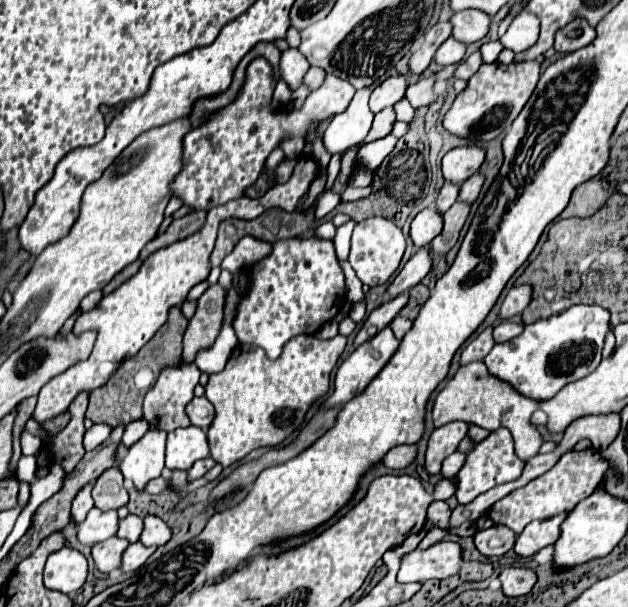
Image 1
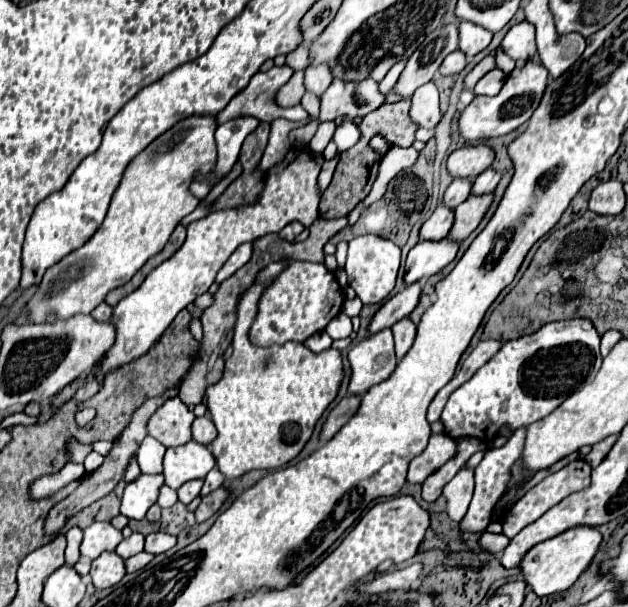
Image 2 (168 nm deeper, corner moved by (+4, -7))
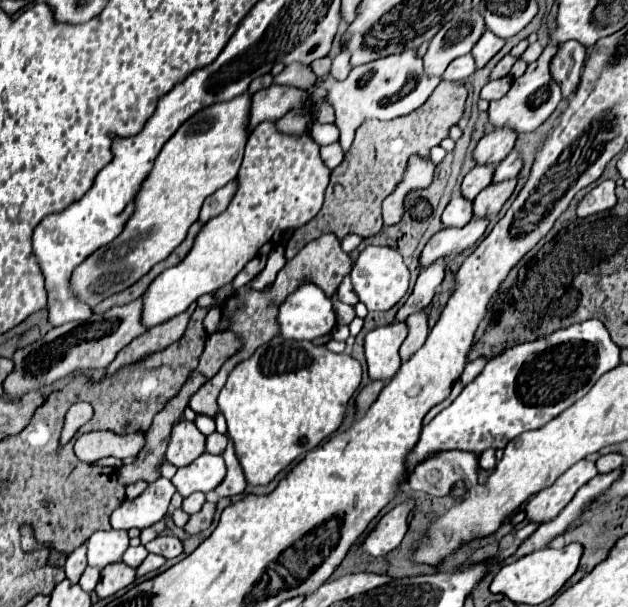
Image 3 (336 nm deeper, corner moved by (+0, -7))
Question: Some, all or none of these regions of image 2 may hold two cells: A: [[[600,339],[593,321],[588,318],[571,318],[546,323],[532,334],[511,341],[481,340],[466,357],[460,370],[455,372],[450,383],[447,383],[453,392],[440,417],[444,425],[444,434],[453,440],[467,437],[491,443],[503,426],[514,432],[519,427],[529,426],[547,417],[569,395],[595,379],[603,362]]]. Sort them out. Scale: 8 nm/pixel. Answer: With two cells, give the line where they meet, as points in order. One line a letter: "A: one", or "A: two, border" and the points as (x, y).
A: two, border (503, 342), (497, 351), (470, 378), (453, 391)

